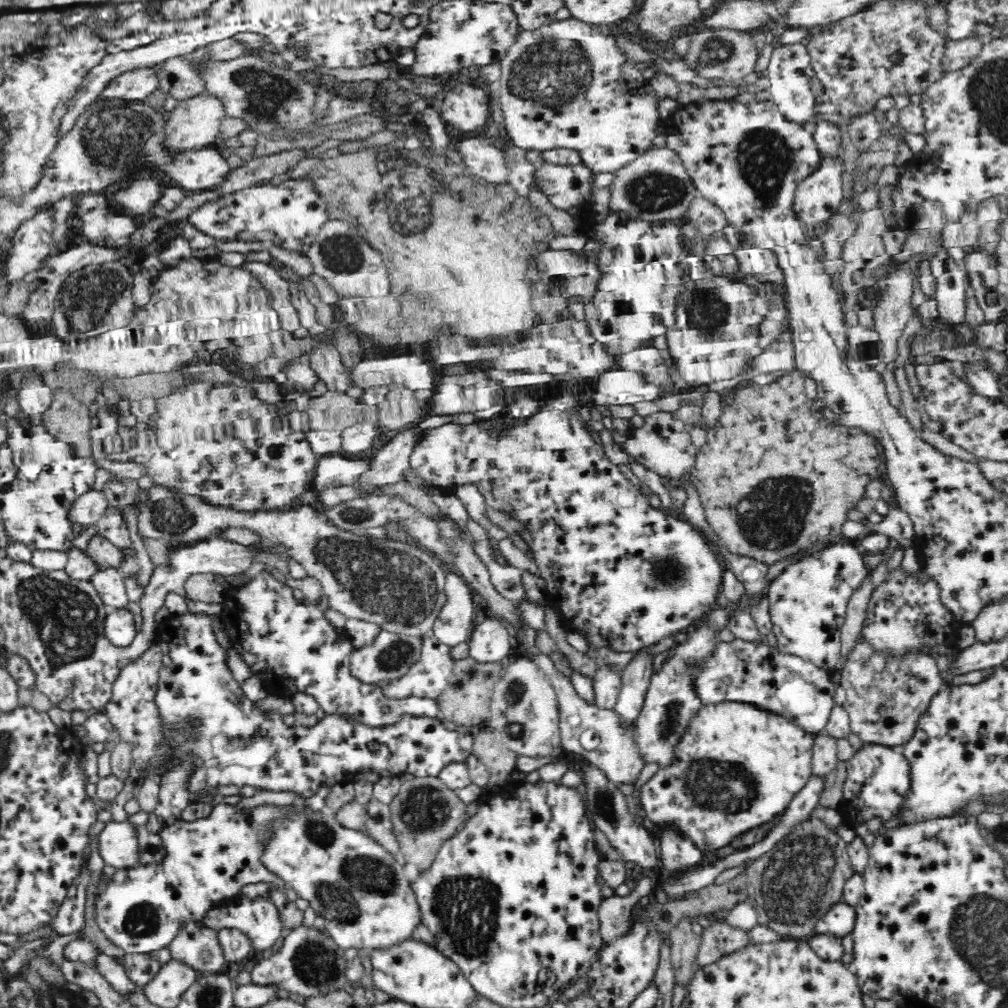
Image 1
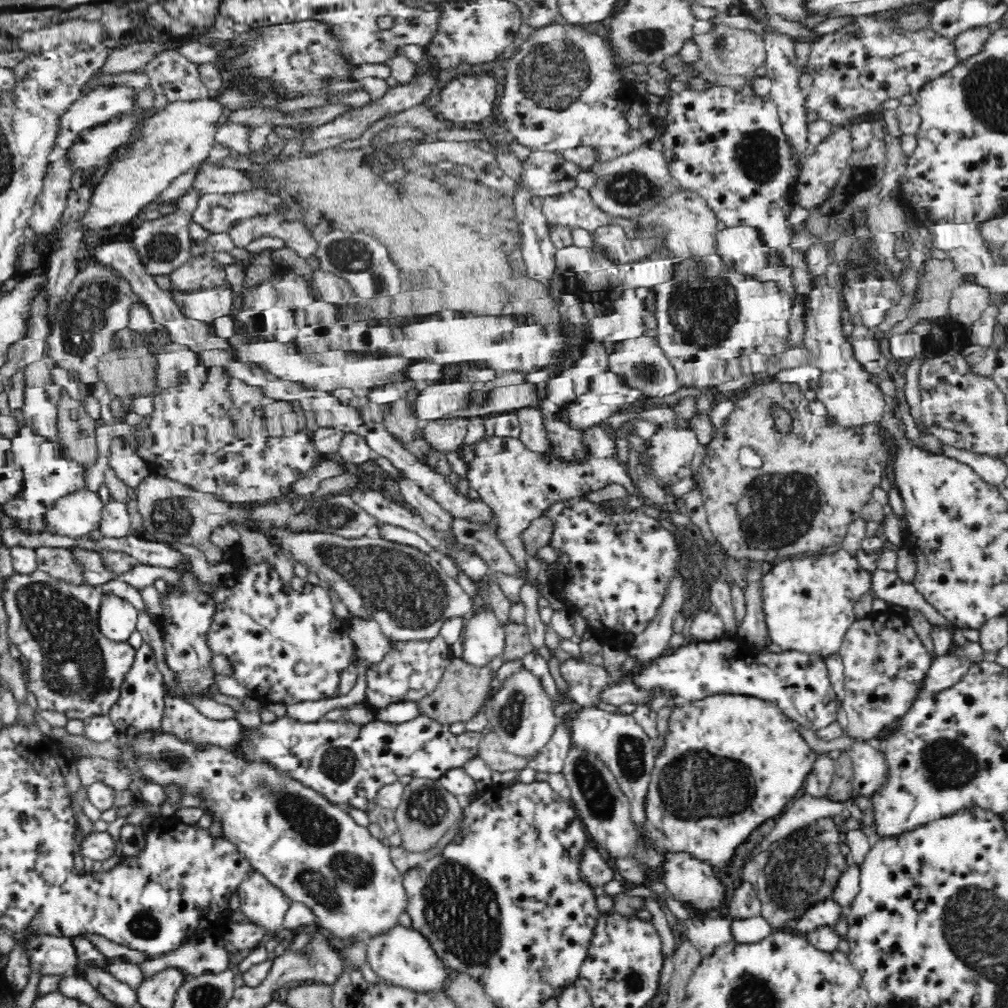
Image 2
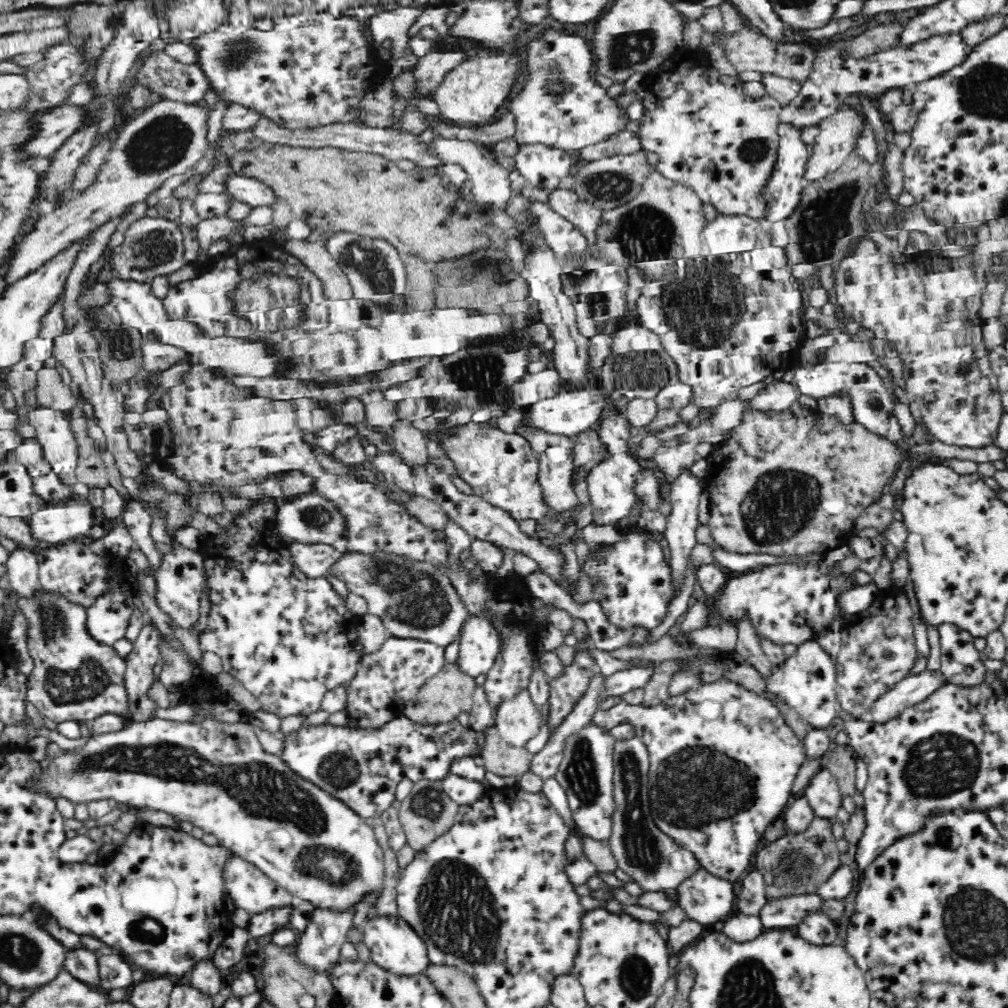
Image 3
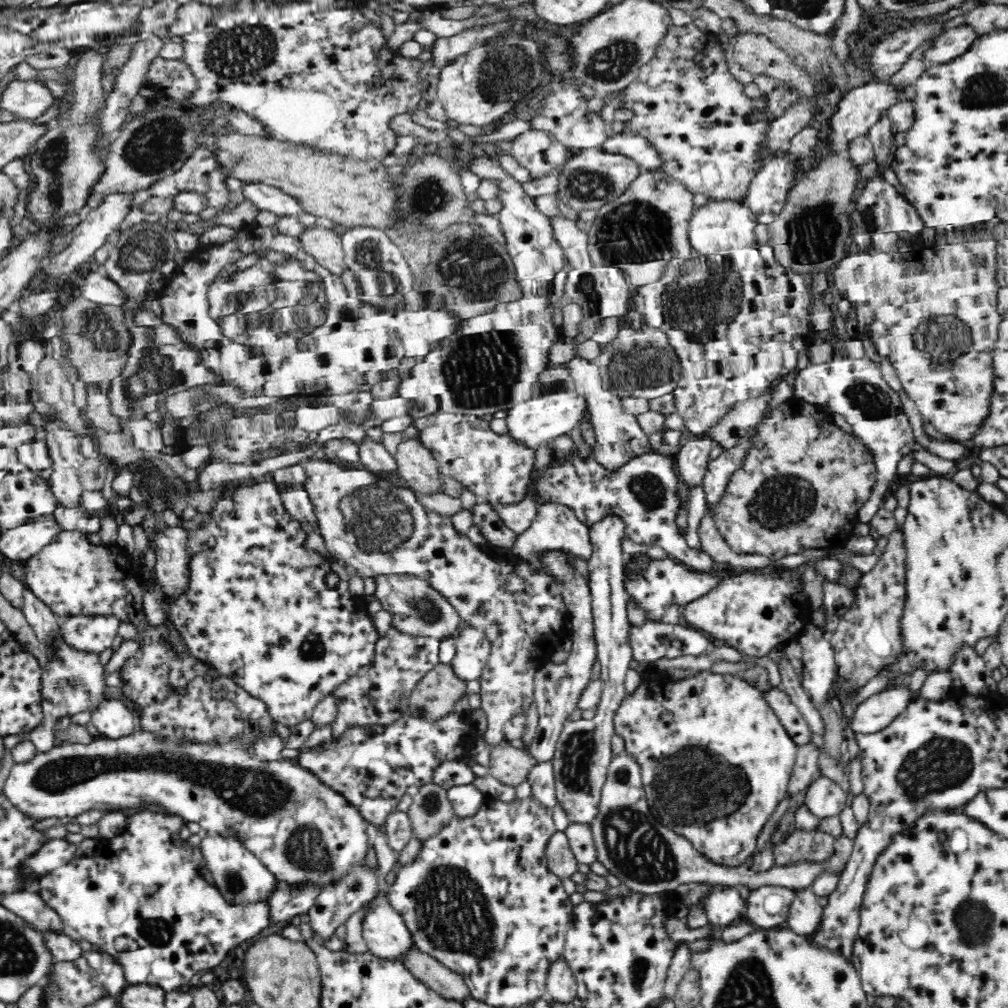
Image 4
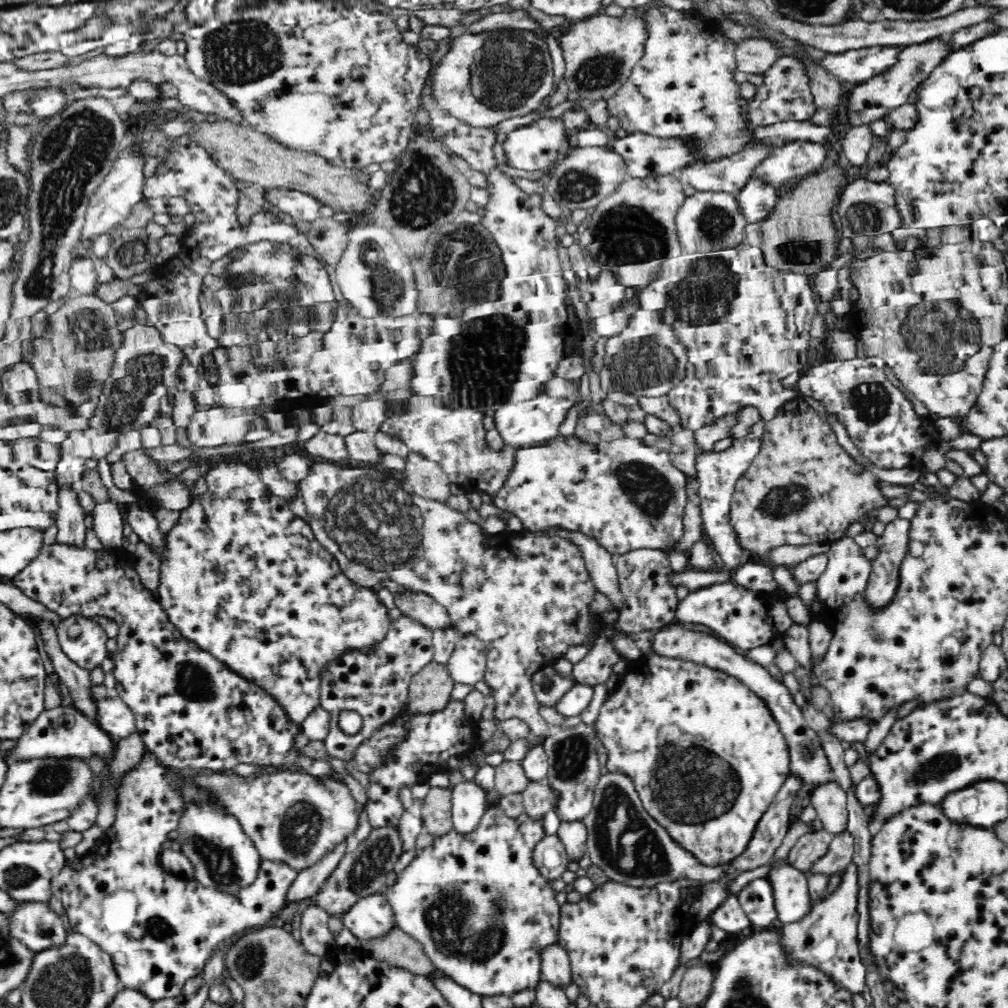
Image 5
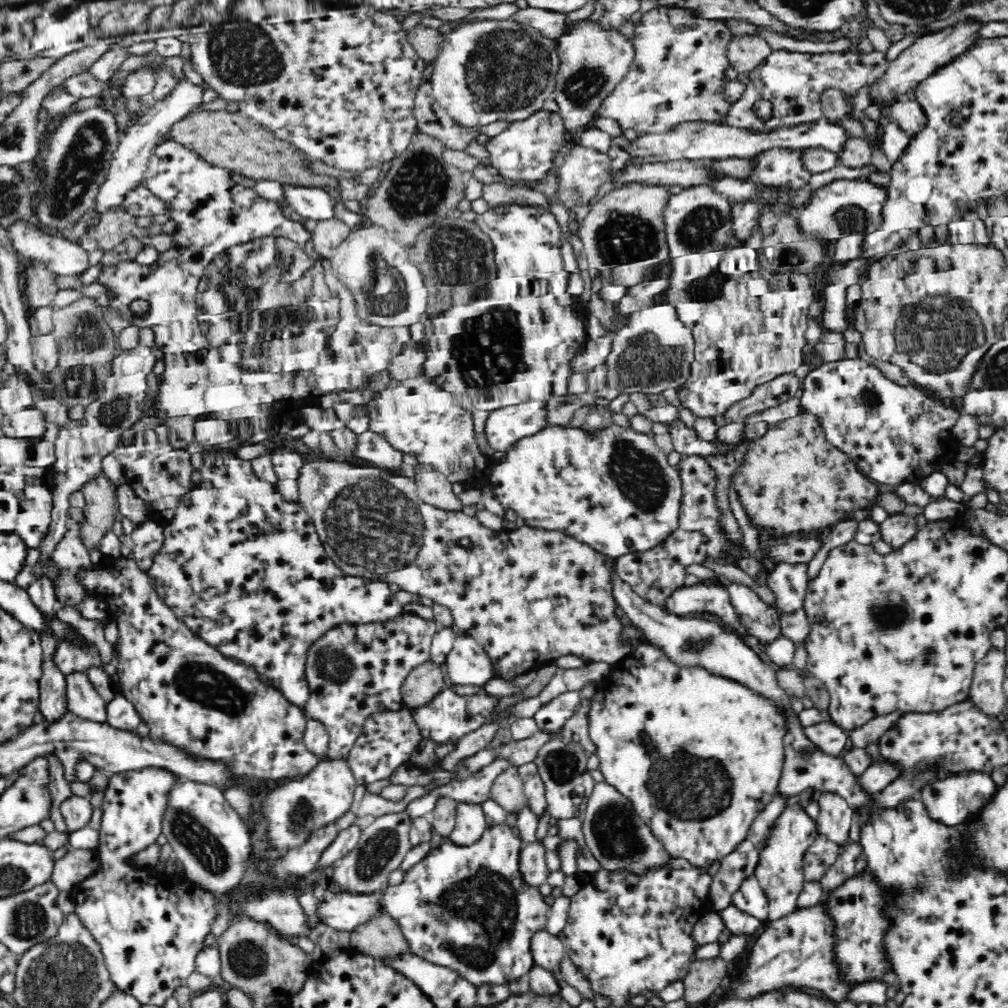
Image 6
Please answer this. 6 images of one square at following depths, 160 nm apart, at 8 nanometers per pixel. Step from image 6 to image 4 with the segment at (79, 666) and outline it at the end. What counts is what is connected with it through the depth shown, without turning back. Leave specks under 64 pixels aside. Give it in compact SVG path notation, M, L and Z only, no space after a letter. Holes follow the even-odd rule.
M88 615L59 618L66 641L78 649L102 653L114 644L122 622L116 615Z

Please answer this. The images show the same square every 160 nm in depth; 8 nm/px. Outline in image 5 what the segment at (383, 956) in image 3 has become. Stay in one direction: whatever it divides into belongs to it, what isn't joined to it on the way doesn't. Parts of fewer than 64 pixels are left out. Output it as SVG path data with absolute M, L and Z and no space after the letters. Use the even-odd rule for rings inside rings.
M384 894L362 898L342 914L342 921L359 940L384 938L396 927L394 909Z

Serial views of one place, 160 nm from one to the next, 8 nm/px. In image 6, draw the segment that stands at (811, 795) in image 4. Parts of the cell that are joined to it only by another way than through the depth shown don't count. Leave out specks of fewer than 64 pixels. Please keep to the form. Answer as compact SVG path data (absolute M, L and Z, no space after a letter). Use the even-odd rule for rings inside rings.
M822 791L817 800L820 813L815 821L819 834L826 836L838 846L848 840L852 822L853 809L844 797L833 792Z

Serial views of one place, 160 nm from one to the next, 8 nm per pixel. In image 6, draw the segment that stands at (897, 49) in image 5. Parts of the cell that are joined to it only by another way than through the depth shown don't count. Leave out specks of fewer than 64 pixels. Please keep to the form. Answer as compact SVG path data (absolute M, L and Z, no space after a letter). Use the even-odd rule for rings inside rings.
M776 50L770 53L767 62L750 72L750 80L746 82L746 90L742 98L732 104L724 125L737 126L754 131L771 131L780 125L795 125L805 122L815 123L823 118L820 104L820 93L826 87L843 90L847 98L853 98L858 90L874 84L885 73L889 65L886 52L822 52L809 54ZM756 100L770 100L772 115L762 120L754 111Z

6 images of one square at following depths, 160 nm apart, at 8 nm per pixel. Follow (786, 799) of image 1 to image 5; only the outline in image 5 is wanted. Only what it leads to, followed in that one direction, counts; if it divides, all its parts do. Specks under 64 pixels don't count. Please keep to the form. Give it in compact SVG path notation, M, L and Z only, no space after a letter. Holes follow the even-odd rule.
M650 654L625 662L620 670L622 688L610 700L605 698L593 723L608 750L608 770L622 769L632 776L644 809L706 865L726 865L746 853L757 825L790 775L790 749L766 703L737 678L690 660Z

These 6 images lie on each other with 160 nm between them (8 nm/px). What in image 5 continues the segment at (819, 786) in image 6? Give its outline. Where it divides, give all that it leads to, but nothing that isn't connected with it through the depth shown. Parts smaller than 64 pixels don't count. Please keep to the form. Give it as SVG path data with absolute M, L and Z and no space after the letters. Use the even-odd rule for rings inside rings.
M673 625L659 628L653 632L649 647L645 650L645 656L655 654L666 658L679 658L690 660L720 670L742 681L750 690L753 690L770 709L775 721L779 724L790 749L790 774L800 775L808 788L816 786L833 778L830 775L830 766L823 751L821 740L817 734L807 725L800 706L794 702L790 690L759 664L749 661L739 650L730 647L725 641L716 639L703 632L686 630L682 626Z

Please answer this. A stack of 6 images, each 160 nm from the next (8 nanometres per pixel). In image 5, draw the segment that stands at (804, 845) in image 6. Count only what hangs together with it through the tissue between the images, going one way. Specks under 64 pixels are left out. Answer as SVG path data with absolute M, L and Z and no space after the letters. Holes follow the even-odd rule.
M789 863L775 864L766 879L774 888L778 924L794 924L812 912L814 904L810 897L808 876L792 868Z

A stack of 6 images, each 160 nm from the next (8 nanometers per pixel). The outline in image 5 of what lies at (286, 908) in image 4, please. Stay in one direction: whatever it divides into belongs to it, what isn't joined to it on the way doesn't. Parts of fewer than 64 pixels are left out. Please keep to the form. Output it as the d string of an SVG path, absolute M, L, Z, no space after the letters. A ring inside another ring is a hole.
M341 845L334 853L318 862L316 866L298 873L292 886L286 892L285 904L296 904L300 900L314 898L318 895L325 881L333 874L340 859L343 858L345 850L346 848Z

